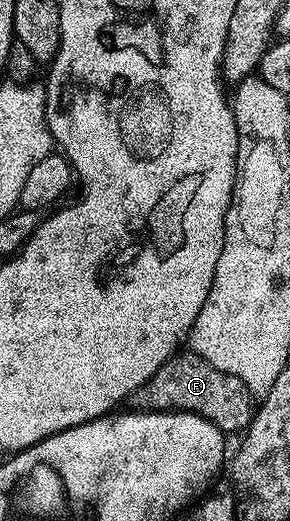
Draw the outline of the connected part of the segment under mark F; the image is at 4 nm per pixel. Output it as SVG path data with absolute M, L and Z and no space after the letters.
M192 351L174 353L143 387L133 392L132 404L141 411L176 411L179 413L197 413L203 419L215 423L222 433L240 434L249 428L255 412L255 394L246 387L243 379L219 371L210 361L204 361Z

